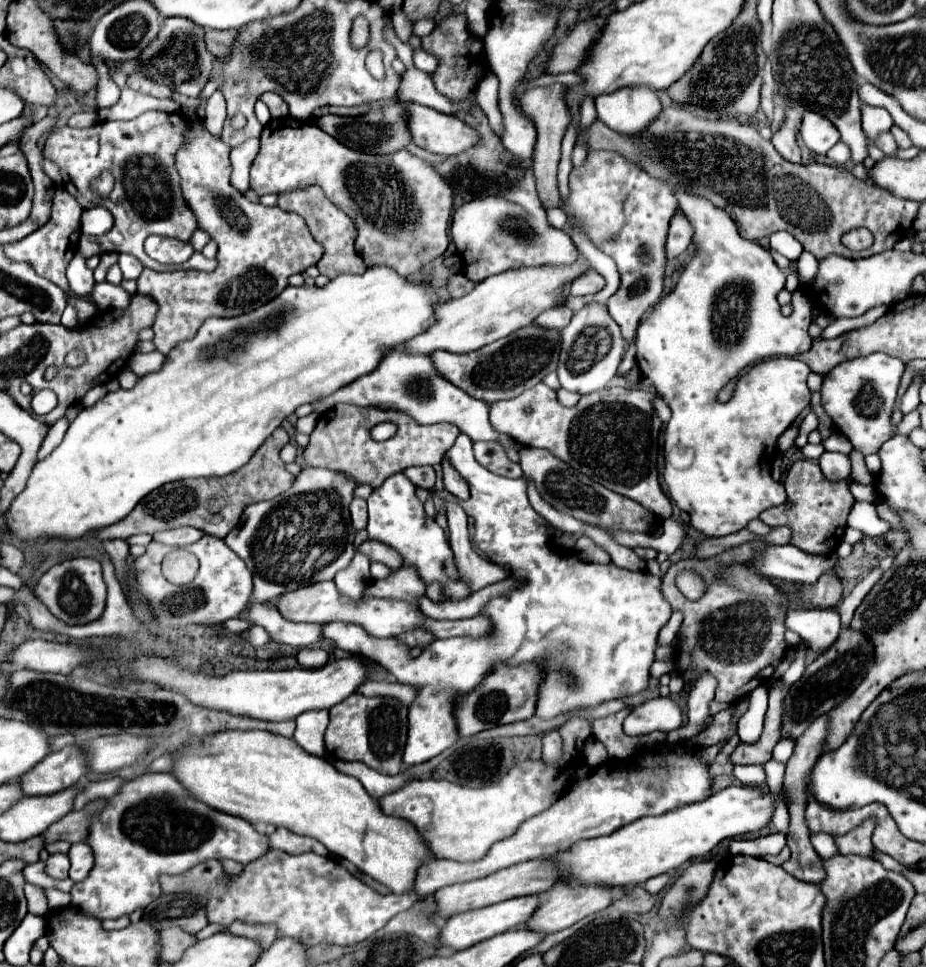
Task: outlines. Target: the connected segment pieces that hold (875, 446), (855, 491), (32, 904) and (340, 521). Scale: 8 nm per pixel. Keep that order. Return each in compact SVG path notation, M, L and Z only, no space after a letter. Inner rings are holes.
M872 353L866 357L856 357L836 365L830 373L824 375L822 383L822 407L834 421L834 425L850 439L854 449L864 455L876 453L882 443L894 437L896 427L890 421L892 407L896 401L898 383L904 371L904 363L886 353Z
M852 481L852 483L850 483L850 493L852 493L856 499L876 501L876 489L874 489L874 487L870 487L870 485L862 485L862 483Z
M26 885L24 887L24 895L26 895L26 901L28 901L28 913L44 915L48 911L44 889L38 889L34 885Z
M306 467L294 485L270 501L252 503L240 523L224 537L254 575L254 599L274 601L278 595L320 581L330 581L354 557L354 527L348 505L354 481L328 469Z

